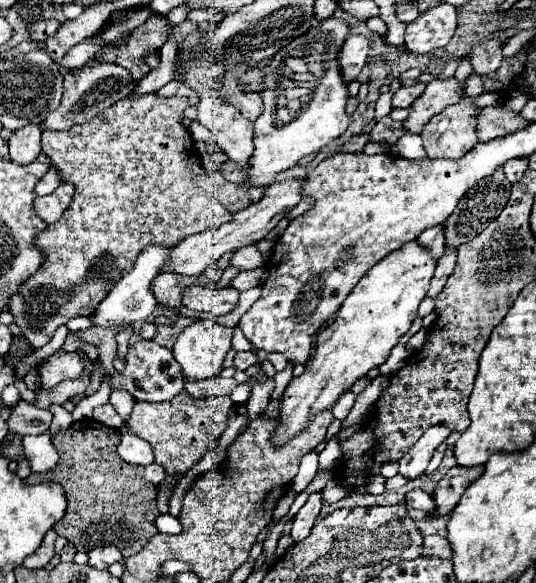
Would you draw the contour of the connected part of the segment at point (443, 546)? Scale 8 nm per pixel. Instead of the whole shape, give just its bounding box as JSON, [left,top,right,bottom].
[421,536,451,558]

